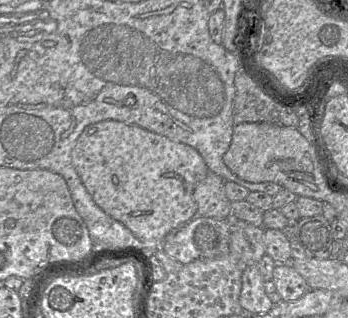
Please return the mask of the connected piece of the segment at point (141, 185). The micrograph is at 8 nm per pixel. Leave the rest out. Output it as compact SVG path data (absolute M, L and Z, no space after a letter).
M104 120L83 130L72 149L71 158L94 202L142 241L162 242L169 233L198 215L194 189L209 169L199 152L187 144L172 141L137 125Z

